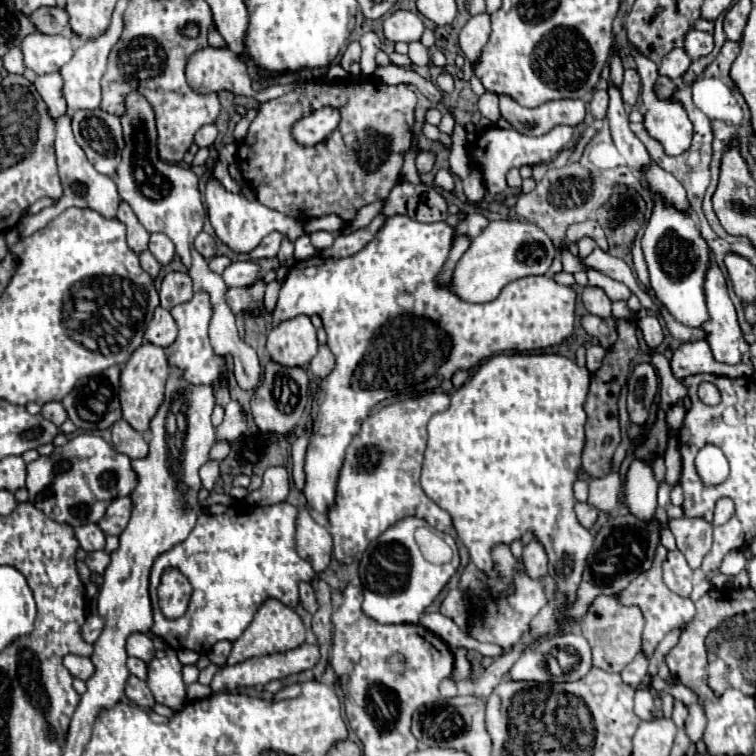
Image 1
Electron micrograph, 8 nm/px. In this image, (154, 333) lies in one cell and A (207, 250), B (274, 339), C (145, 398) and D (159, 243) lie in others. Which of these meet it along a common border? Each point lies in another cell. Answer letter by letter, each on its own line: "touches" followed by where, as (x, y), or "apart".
A: apart
B: apart
C: touches (155, 344)
D: apart

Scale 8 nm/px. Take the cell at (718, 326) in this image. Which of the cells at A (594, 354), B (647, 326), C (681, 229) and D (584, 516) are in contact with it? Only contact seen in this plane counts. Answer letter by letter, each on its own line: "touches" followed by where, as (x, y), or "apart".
A: apart
B: apart
C: touches (704, 293)
D: apart

